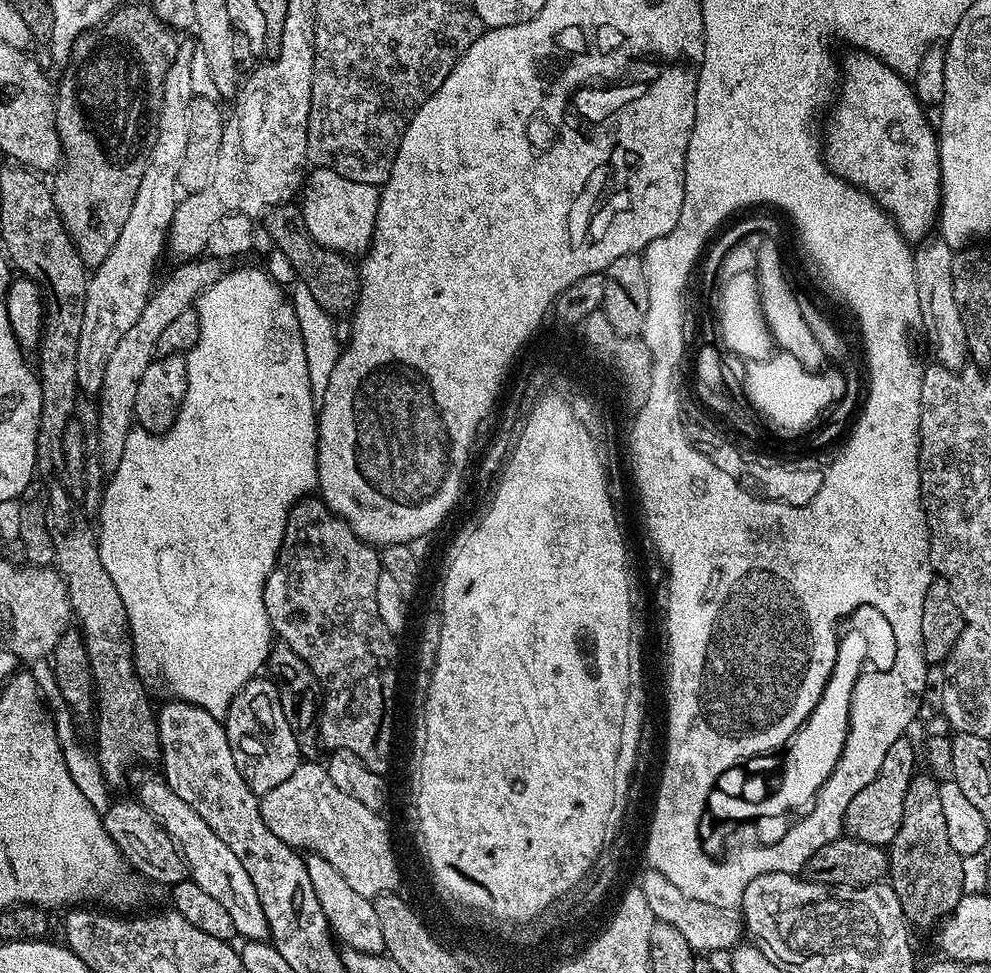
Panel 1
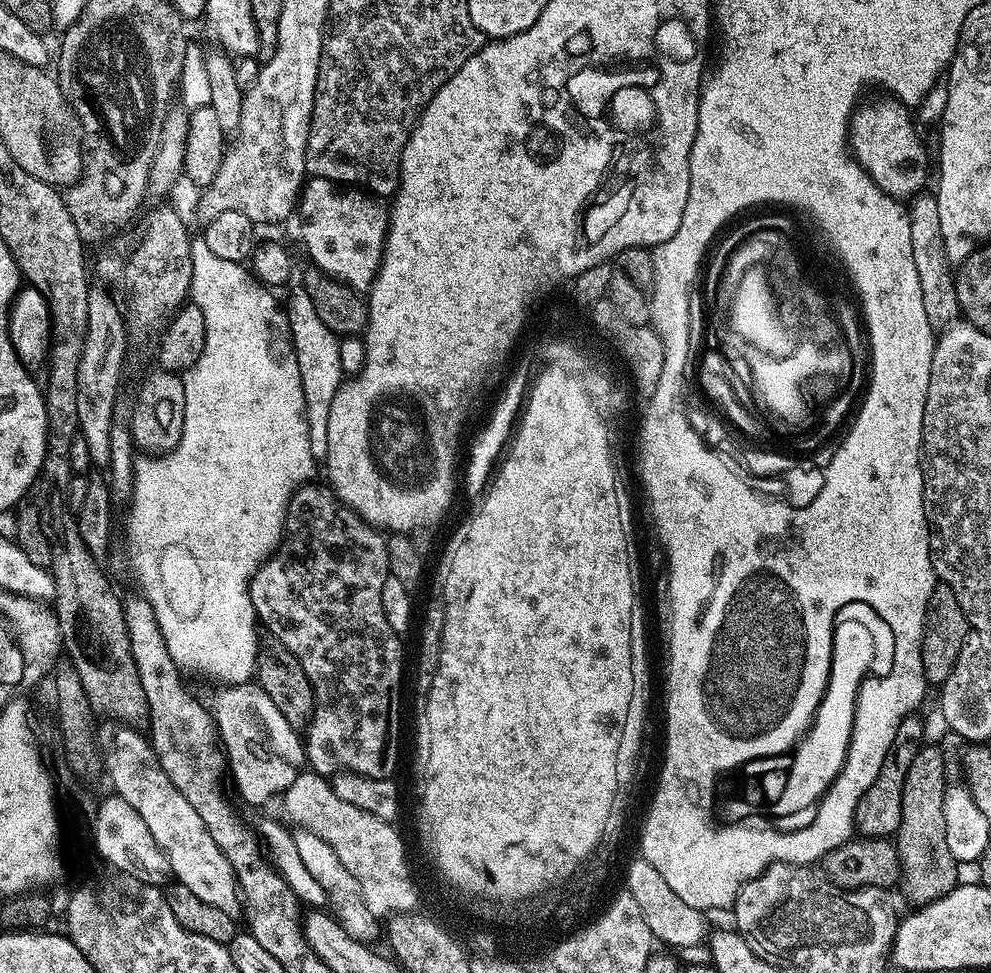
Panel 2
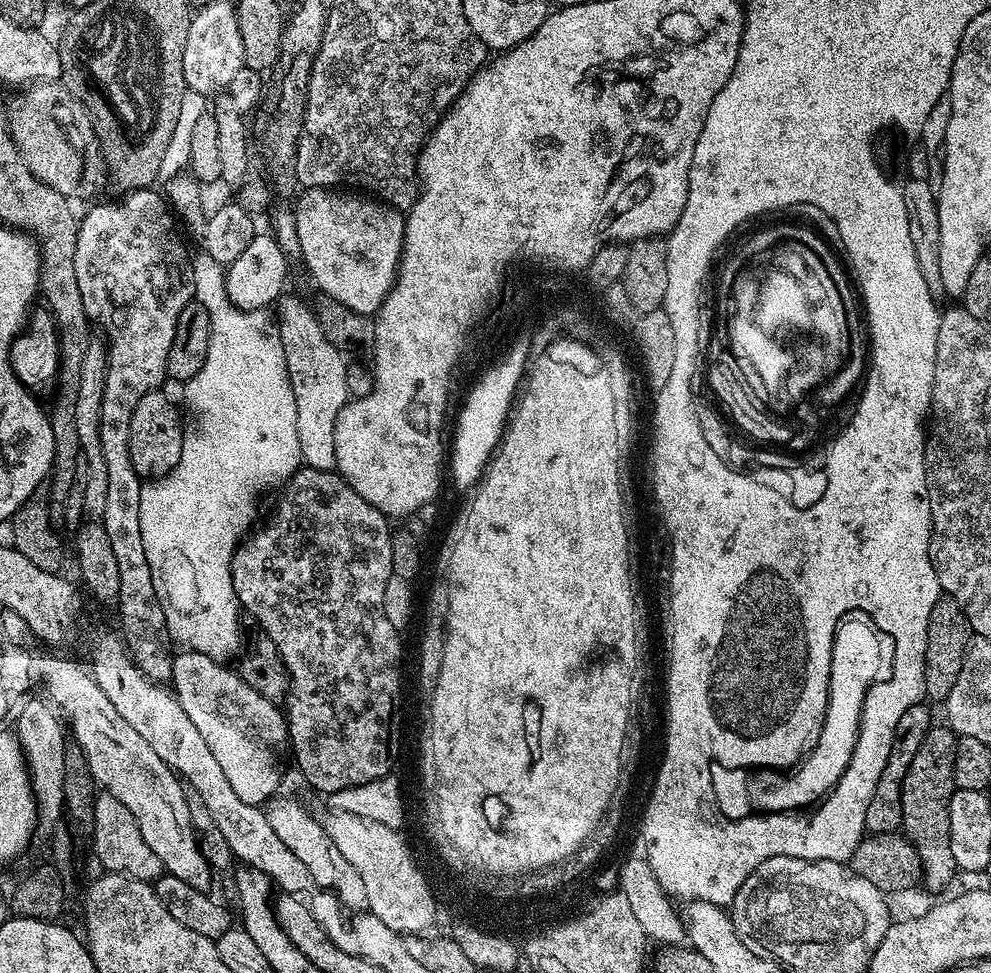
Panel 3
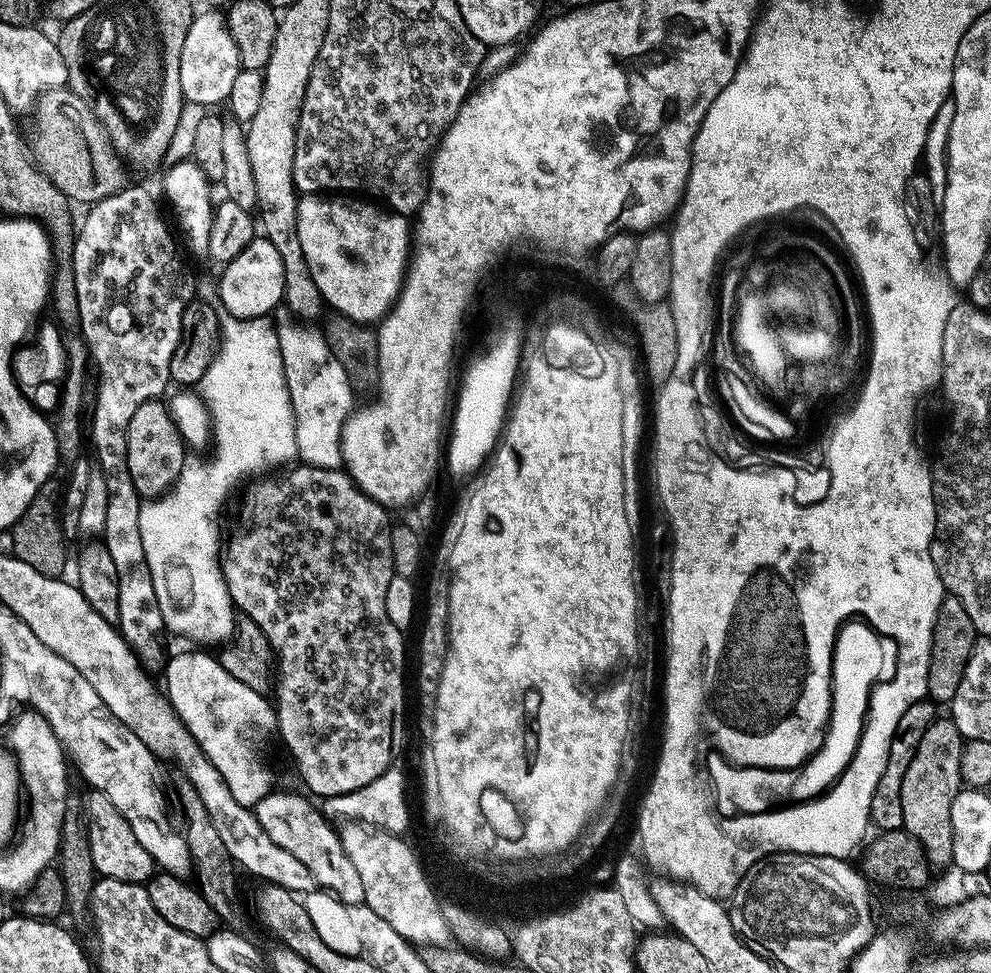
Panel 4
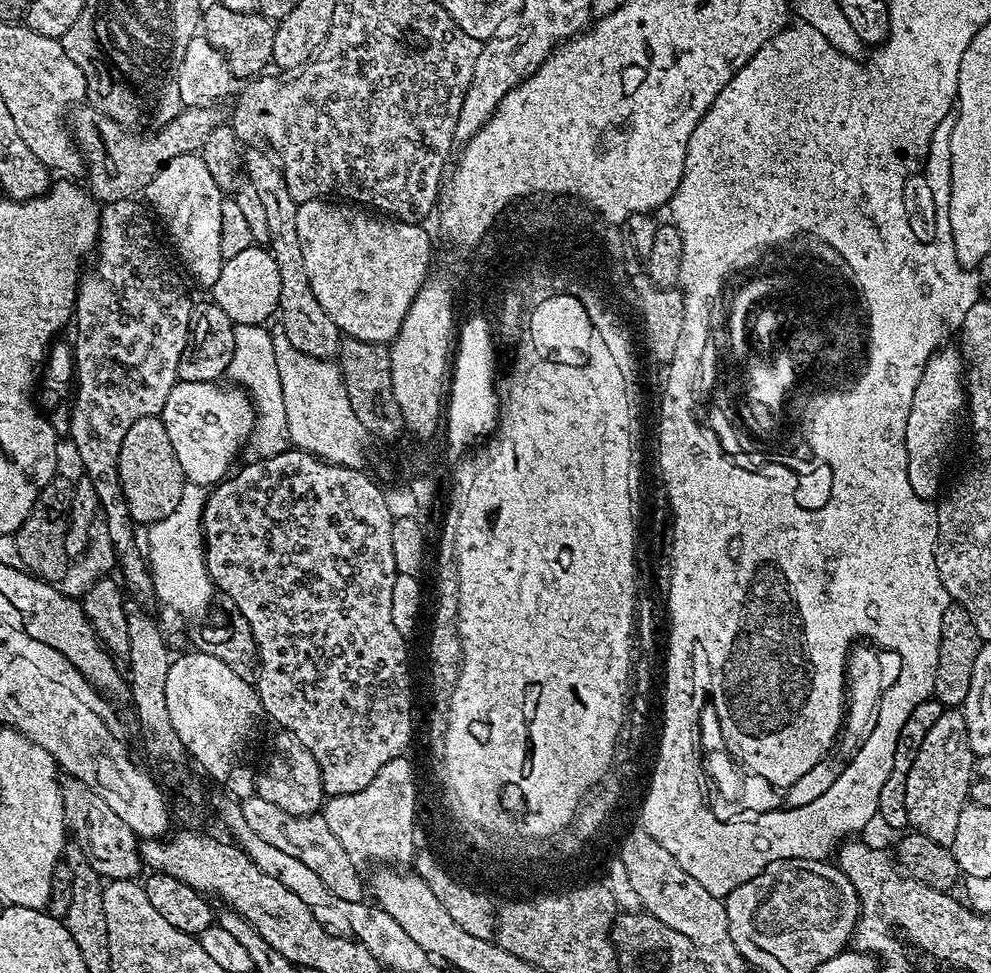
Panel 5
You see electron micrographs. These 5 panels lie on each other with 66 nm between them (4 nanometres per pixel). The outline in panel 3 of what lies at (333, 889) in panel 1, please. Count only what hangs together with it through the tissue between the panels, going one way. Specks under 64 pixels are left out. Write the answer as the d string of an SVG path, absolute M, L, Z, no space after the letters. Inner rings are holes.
M276 798L271 801L266 812L268 821L274 828L274 834L282 838L286 850L296 855L298 862L302 862L302 866L310 870L313 885L317 889L329 888L346 907L356 908L352 910L367 909L366 882L362 882L362 874L358 874L358 870L354 870L354 866L346 862L342 850L338 850L330 834L326 834L323 823L319 819L315 820L298 801L280 799Z

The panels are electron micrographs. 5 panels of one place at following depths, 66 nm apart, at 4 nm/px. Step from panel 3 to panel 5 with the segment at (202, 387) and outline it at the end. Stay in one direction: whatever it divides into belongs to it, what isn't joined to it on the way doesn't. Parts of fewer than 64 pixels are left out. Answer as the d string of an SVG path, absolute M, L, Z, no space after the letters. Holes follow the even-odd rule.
M235 325L234 327L234 354L230 358L227 375L232 376L231 383L242 386L244 391L252 398L252 407L256 409L256 425L252 428L250 448L256 451L257 457L273 456L279 452L287 452L290 448L288 437L286 411L282 402L282 387L276 362L274 362L274 342L272 332L261 325ZM185 483L178 506L147 529L146 559L152 573L151 591L156 592L157 598L166 607L184 616L203 617L213 607L214 585L208 577L208 567L204 561L204 533L200 527L205 499L206 492L201 485Z

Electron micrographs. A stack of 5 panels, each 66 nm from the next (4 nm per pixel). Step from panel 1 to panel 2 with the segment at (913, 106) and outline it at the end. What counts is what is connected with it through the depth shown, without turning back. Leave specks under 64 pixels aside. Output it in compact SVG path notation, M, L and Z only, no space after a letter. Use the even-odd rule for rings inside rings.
M883 98L873 108L857 107L848 126L848 147L852 159L857 160L862 170L882 189L887 196L911 198L925 191L928 180L928 156L920 141L909 109L895 98Z

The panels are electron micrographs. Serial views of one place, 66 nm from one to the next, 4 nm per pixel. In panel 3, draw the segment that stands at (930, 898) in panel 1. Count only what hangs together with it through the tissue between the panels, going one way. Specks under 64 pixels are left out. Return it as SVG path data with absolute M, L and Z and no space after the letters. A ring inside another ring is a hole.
M947 726L929 728L906 778L902 782L902 832L914 846L920 859L923 887L940 892L955 876L958 869L950 851L950 798L956 791L955 750L958 737Z

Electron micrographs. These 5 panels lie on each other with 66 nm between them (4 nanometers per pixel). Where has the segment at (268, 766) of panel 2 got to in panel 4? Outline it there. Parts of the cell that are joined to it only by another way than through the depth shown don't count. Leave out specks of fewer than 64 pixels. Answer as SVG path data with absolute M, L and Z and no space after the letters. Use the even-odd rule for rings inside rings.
M180 652L172 661L167 661L168 669L164 672L164 680L168 683L166 695L168 702L186 726L198 746L206 754L206 758L222 774L222 782L234 794L234 802L243 808L255 809L262 798L273 791L272 776L264 765L264 751L268 748L268 739L274 736L276 727L276 710L271 703L264 701L261 693L250 690L246 682L238 682L234 674L226 674L215 655L207 656L204 652Z

